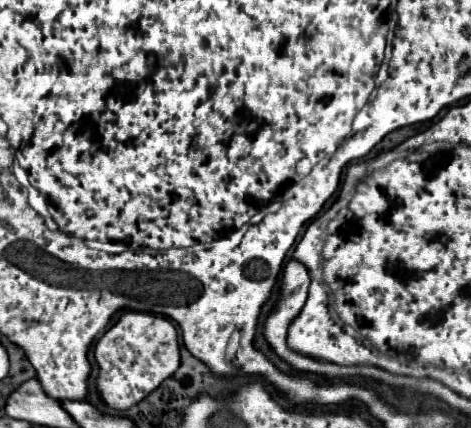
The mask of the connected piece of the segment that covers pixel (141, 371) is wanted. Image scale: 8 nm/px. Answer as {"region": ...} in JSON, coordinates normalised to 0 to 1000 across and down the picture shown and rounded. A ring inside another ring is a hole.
{"region":[[[270,724],[202,799],[197,827],[210,860],[202,888],[210,930],[240,958],[270,958],[295,944],[380,860],[376,771],[350,738]]]}

